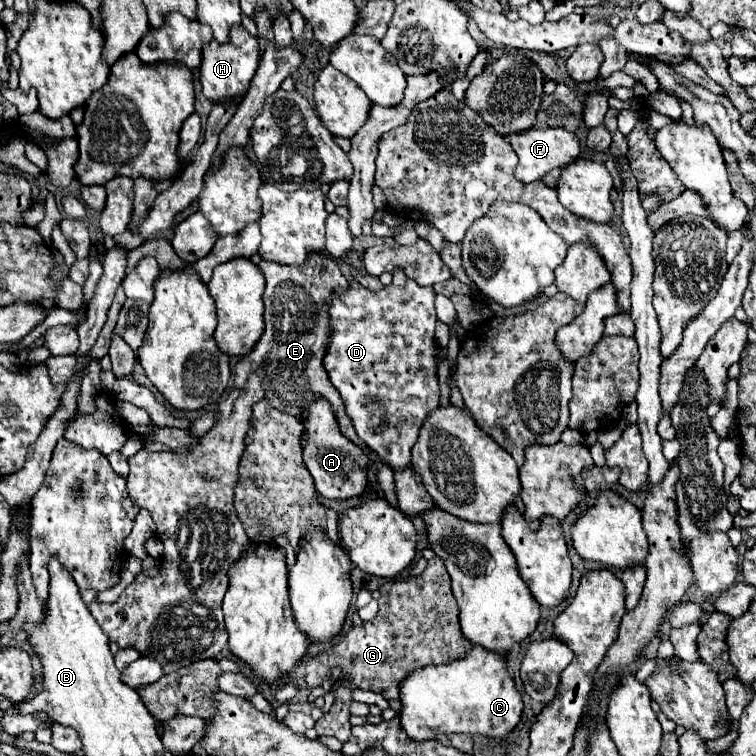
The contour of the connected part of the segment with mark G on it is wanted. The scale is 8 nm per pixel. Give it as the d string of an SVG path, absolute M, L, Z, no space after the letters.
M431 558L427 562L427 568L423 570L423 574L415 576L415 578L399 578L399 580L387 580L379 586L381 598L379 598L379 612L373 620L363 622L363 626L351 626L337 644L333 644L329 650L313 656L307 660L307 686L315 688L321 686L323 680L327 678L331 668L341 668L341 676L347 676L347 686L339 686L339 678L335 678L333 682L333 690L335 690L335 702L331 706L331 712L327 712L325 716L321 716L315 722L315 730L319 736L335 736L337 740L345 742L349 738L351 726L349 726L349 714L345 714L345 704L351 704L351 692L355 688L359 690L373 690L379 692L385 700L399 700L399 684L401 680L411 674L415 668L423 668L429 664L445 664L451 662L455 658L463 658L465 652L471 648L469 640L463 638L463 632L459 628L459 610L457 604L453 600L451 594L451 580L449 574L445 572L445 566L441 564L441 558Z

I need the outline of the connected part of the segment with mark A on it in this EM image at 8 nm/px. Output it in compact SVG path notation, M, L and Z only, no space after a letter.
M317 398L309 408L305 408L301 422L305 426L305 436L301 440L303 462L315 480L317 492L331 500L349 500L361 496L367 488L369 456L365 456L357 444L341 434L331 404L325 398Z

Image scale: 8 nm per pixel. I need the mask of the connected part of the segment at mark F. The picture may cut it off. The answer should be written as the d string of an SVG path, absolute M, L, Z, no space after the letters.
M533 126L525 132L515 132L507 136L509 144L513 146L513 150L519 156L519 164L515 170L515 176L521 182L535 182L541 180L547 172L551 172L553 168L561 168L565 164L569 164L571 160L575 160L581 152L579 148L579 140L575 134L567 132L565 128L551 128L551 126Z

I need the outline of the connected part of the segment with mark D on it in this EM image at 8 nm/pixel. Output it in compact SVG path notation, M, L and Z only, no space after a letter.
M403 272L393 274L393 282L379 292L371 292L357 282L341 294L331 296L329 320L331 332L323 358L323 366L331 384L345 400L345 408L353 420L357 436L385 458L393 470L407 468L411 464L411 448L417 440L417 432L429 412L439 406L439 380L437 380L437 342L435 342L435 290L431 286L419 286Z

